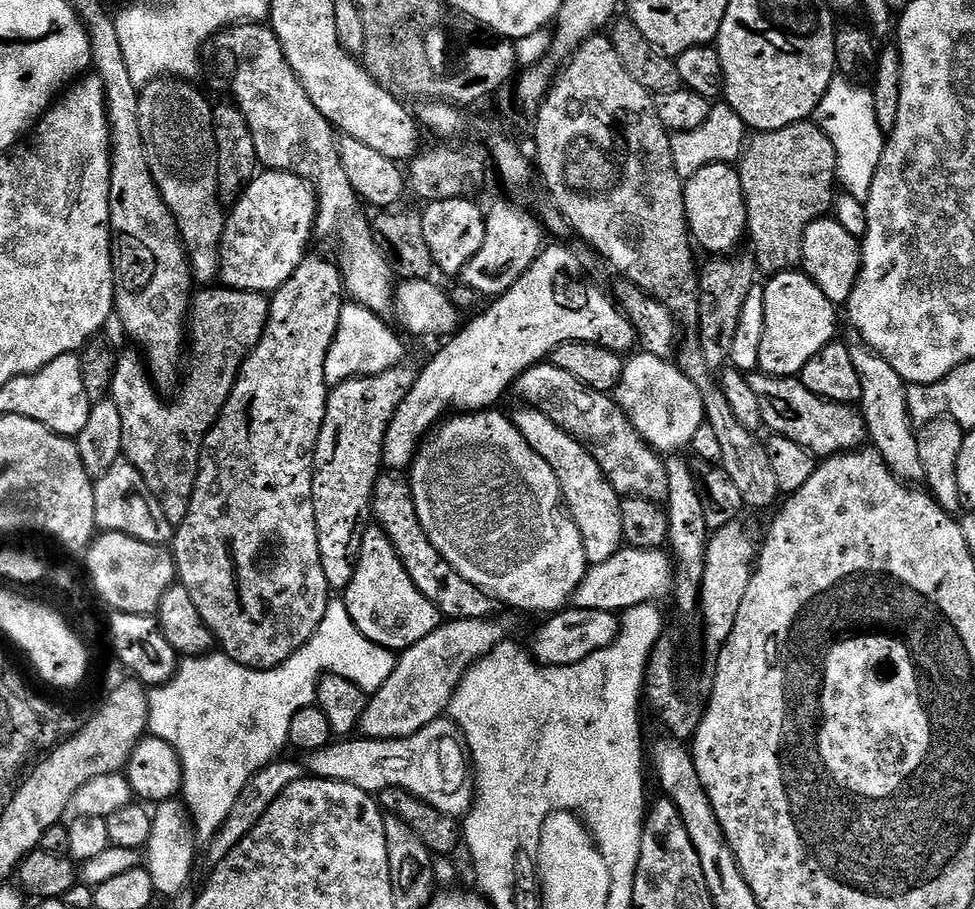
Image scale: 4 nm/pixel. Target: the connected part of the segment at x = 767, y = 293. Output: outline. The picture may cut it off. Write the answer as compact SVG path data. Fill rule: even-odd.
M803 270L778 272L767 283L763 285L766 330L762 338L760 368L764 370L802 369L806 366L806 362L810 362L810 358L814 358L814 354L818 354L818 350L822 350L837 339L837 305L828 301L826 294L818 290L818 286Z

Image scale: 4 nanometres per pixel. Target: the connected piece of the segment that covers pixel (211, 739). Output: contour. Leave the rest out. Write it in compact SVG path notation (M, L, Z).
M340 598L329 599L326 618L322 618L312 639L278 668L247 668L229 656L211 655L181 659L171 680L160 687L153 687L147 693L147 731L165 740L176 751L182 773L182 803L187 808L191 827L196 827L197 834L204 842L211 840L222 822L226 822L228 812L234 809L238 796L250 778L269 762L275 761L284 747L289 747L291 719L304 707L315 705L316 682L322 675L320 667L323 664L332 664L331 675L353 680L363 692L371 694L390 678L397 662L392 650L368 641L359 632L347 612L345 601Z

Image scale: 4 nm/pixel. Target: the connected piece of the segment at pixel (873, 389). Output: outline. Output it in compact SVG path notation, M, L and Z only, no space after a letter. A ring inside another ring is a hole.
M856 342L851 345L852 361L860 372L860 380L864 383L865 397L877 400L880 405L876 408L876 420L880 424L872 424L870 440L878 446L886 466L898 479L905 482L920 482L925 479L922 458L919 456L917 437L914 435L913 420L907 406L906 385L900 375L871 348L863 343Z

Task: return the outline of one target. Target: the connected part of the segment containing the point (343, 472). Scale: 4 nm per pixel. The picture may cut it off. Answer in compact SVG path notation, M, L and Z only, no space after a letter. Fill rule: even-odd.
M405 362L377 376L358 376L354 380L337 384L328 393L326 418L322 422L322 430L318 434L318 446L314 453L312 501L318 530L318 554L322 558L322 570L326 574L329 589L344 590L350 586L354 578L364 529L369 523L372 512L376 482L382 475L383 442L386 438L386 430L398 406L414 386L417 373L417 365Z

